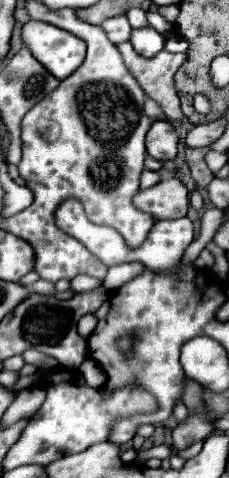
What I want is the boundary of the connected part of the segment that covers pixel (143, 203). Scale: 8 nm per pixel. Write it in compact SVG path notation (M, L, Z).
M164 179L154 187L142 189L134 197L136 209L148 213L154 217L154 221L164 219L180 219L186 217L186 211L190 207L186 185L178 179Z

